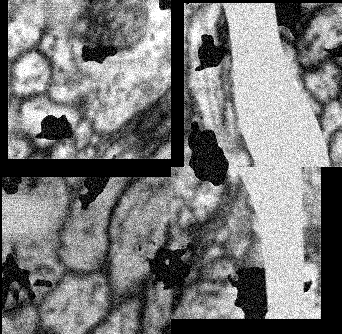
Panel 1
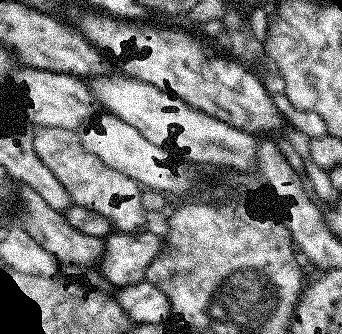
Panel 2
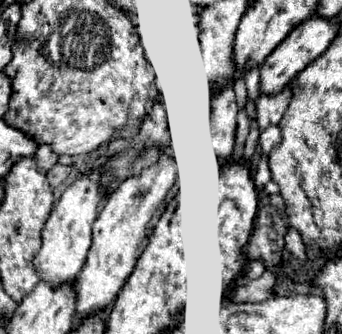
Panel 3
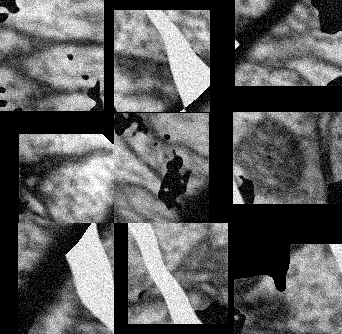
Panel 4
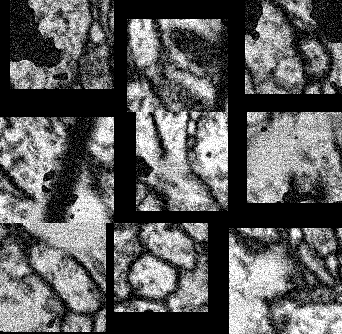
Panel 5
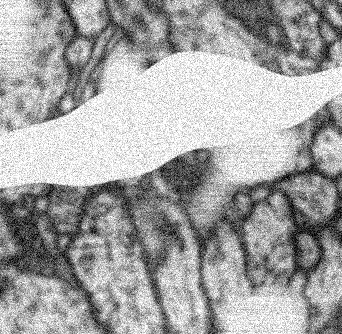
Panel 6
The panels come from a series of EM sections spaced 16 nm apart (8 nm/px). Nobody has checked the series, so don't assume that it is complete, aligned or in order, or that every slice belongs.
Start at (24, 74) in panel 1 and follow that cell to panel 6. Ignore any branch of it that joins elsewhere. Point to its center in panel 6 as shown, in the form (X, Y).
(331, 154)

